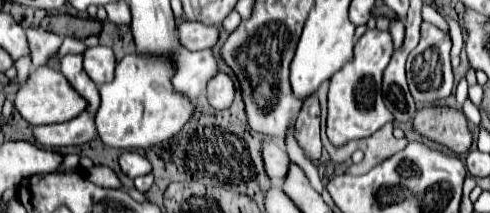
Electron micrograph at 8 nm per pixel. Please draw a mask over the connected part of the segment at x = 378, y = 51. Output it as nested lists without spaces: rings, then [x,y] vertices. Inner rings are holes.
[[[369,29],[355,43],[353,59],[331,77],[329,87],[329,115],[327,115],[327,137],[335,147],[341,147],[355,139],[371,137],[381,125],[393,119],[381,97],[383,71],[393,55],[393,39],[389,31]]]

